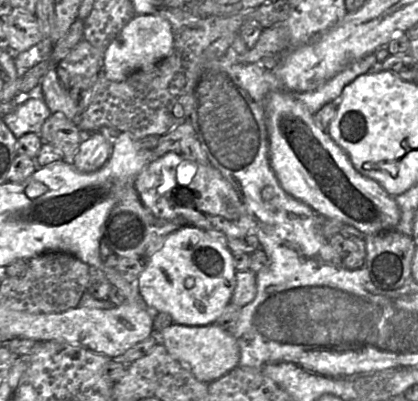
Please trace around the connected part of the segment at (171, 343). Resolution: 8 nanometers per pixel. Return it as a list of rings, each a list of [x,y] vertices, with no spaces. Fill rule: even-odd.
[[[172,323],[161,332],[152,332],[158,344],[163,344],[176,360],[183,363],[199,381],[216,381],[239,365],[240,348],[233,334],[215,324],[184,326]]]

